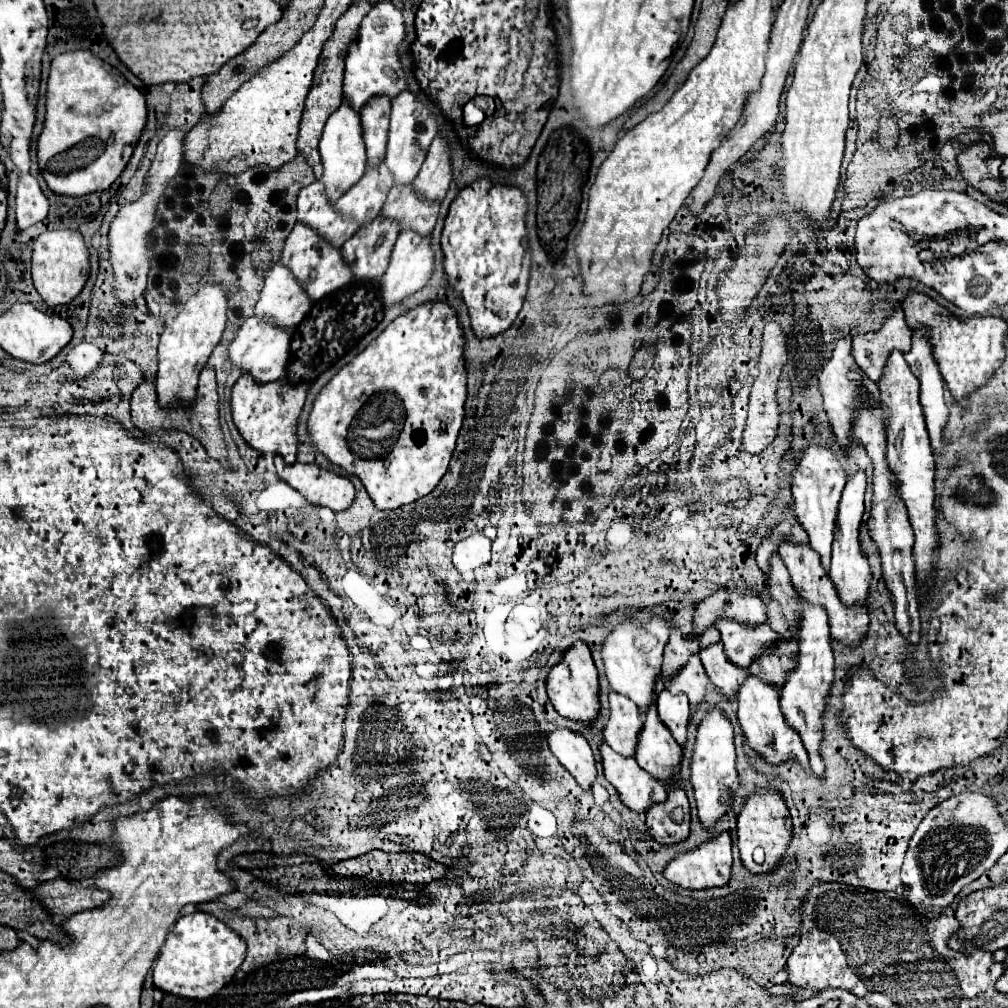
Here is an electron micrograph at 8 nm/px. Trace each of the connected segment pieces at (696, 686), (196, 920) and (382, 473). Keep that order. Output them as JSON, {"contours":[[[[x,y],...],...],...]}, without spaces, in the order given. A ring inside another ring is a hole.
{"contours":[[[[691,656],[689,664],[673,680],[669,680],[665,684],[665,688],[669,692],[687,694],[687,698],[691,700],[691,714],[695,714],[699,704],[705,702],[707,686],[709,686],[709,678],[705,674],[705,668],[703,668],[699,656]]],[[[193,912],[181,916],[169,932],[159,956],[153,962],[153,980],[155,986],[167,994],[205,1000],[233,980],[245,956],[247,946],[235,930],[211,914]]],[[[425,302],[397,316],[319,392],[307,422],[313,446],[333,464],[359,476],[379,510],[393,510],[423,498],[447,472],[465,414],[467,368],[463,348],[465,336],[457,312],[447,302]],[[361,410],[367,410],[367,416],[359,418]]]]}

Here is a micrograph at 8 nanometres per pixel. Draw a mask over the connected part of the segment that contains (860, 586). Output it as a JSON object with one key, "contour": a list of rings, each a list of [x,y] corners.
{"contour":[[[857,472],[845,486],[843,498],[839,504],[839,518],[835,528],[835,540],[833,540],[833,558],[831,558],[831,580],[835,584],[835,590],[845,606],[863,606],[867,608],[867,596],[869,596],[869,584],[871,584],[871,572],[867,558],[861,554],[859,548],[859,526],[863,516],[863,494],[865,494],[865,472]]]}

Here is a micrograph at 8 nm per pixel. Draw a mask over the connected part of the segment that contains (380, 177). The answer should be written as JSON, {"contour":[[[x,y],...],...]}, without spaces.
{"contour":[[[385,162],[377,166],[367,166],[363,178],[335,202],[335,210],[341,214],[353,214],[359,226],[363,226],[379,214],[391,188],[393,174],[387,170]]]}

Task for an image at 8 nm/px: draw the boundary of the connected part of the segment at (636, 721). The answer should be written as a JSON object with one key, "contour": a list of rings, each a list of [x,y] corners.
{"contour":[[[617,692],[609,694],[611,704],[611,718],[607,722],[607,728],[603,730],[605,742],[621,756],[635,758],[637,738],[643,730],[643,720],[639,716],[639,710],[631,700],[625,696],[619,696]]]}

